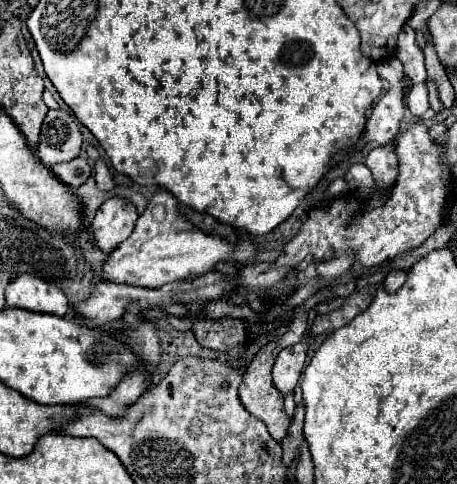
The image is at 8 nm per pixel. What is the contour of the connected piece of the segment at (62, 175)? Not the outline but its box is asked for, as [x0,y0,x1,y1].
[51,158,91,190]

